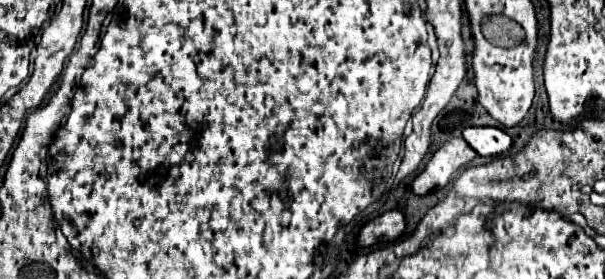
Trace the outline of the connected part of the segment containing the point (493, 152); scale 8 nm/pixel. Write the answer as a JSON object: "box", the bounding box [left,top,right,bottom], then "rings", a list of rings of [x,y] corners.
{"box":[463,126,511,156],"rings":[[[489,126],[465,128],[463,138],[479,156],[499,156],[511,148],[511,136],[507,136],[499,128]]]}

